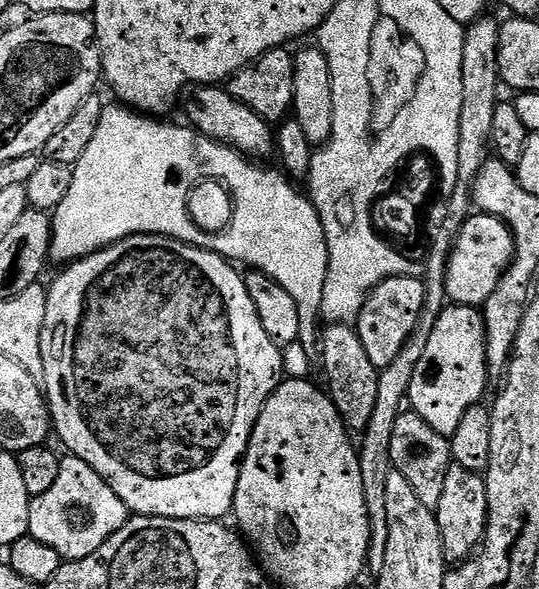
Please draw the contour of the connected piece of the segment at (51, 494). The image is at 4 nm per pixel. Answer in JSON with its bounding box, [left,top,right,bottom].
[29,454,129,561]

